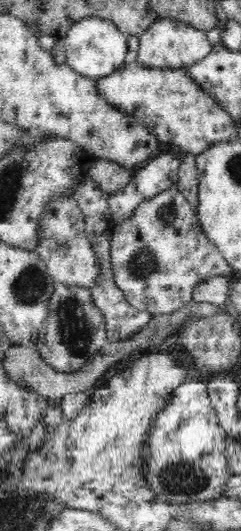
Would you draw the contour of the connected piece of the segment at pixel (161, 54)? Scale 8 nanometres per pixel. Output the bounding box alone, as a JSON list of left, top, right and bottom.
[136,18,212,68]

